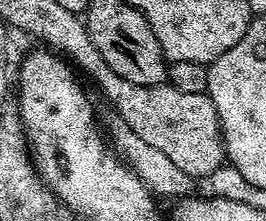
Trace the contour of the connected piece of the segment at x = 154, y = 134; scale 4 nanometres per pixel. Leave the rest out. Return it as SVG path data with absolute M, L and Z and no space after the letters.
M79 20L70 32L58 35L54 40L55 47L61 49L78 68L89 73L96 80L98 88L104 92L104 97L113 105L115 116L121 117L138 135L138 139L146 139L150 147L158 147L174 167L178 167L189 177L211 178L215 169L225 164L224 139L220 136L220 120L216 114L214 103L207 92L191 93L178 91L170 83L162 85L139 85L130 83L130 79L122 79L107 63L100 58L88 30Z

